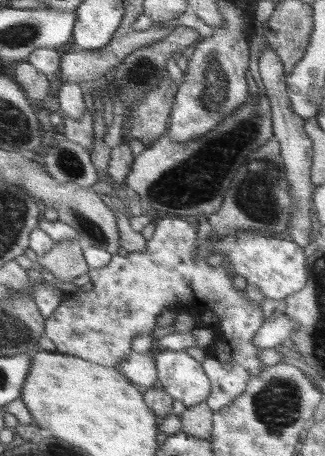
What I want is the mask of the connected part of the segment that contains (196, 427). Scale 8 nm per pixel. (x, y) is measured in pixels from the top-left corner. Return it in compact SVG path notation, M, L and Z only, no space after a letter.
M205 401L186 407L179 415L181 421L179 432L210 440L213 434L213 412Z

